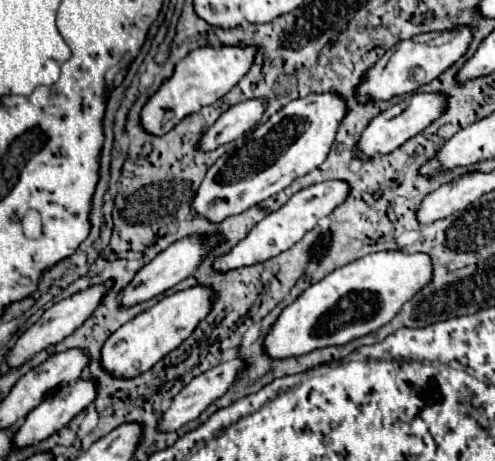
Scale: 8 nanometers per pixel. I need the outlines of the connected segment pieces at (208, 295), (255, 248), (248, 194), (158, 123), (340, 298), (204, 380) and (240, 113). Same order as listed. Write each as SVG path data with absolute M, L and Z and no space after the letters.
M195 286L181 292L175 292L161 302L157 302L153 308L141 312L127 324L123 324L117 332L113 332L103 348L101 348L101 366L105 372L109 372L113 378L135 378L149 368L153 368L163 356L167 356L171 350L175 350L189 334L195 330L195 326L209 314L211 310L213 292Z
M329 180L329 182L313 184L309 188L299 190L297 194L289 198L285 206L275 210L275 214L267 214L261 222L257 222L257 226L253 226L253 230L249 230L249 234L241 242L237 242L237 246L233 246L227 254L217 256L213 260L213 270L227 272L227 270L243 268L243 266L255 266L255 264L267 262L269 258L275 258L277 254L281 254L283 250L289 250L295 242L299 242L309 230L313 230L319 218L329 216L333 208L347 198L347 194L349 194L349 186L339 180Z
M309 94L305 98L293 100L287 106L283 106L279 112L275 112L263 126L255 128L249 136L243 138L243 144L239 144L233 152L225 152L205 174L205 180L201 182L197 196L191 202L191 210L195 216L201 216L213 224L223 222L229 216L241 214L265 198L275 196L279 190L287 188L295 178L305 176L313 168L317 168L329 154L335 138L335 130L345 114L345 104L335 94Z
M205 46L205 48L197 48L197 50L189 52L189 54L175 66L173 74L159 86L159 90L157 90L157 92L147 100L147 104L143 106L143 110L141 110L141 126L143 126L143 130L145 130L147 134L157 134L157 136L167 134L167 132L173 130L185 116L195 114L195 112L199 112L203 106L209 106L209 104L217 102L219 98L223 98L223 96L247 74L249 66L253 64L255 52L257 52L255 48L239 48L239 46L223 46L223 48L219 48L219 50Z
M387 250L363 256L311 284L289 304L267 332L263 350L271 360L285 360L291 356L305 356L317 348L343 346L391 322L401 306L429 280L431 260L427 254Z
M231 358L193 378L177 398L173 398L169 410L161 416L157 430L175 432L183 424L195 420L213 400L227 392L227 388L237 380L239 370L243 370L243 362L239 358Z
M245 100L231 106L227 112L219 116L219 120L201 136L201 152L211 152L223 144L229 144L241 138L247 130L251 130L263 116L265 102L263 100Z

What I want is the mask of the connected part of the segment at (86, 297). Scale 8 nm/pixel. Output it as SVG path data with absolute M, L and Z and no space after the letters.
M111 282L101 284L101 286L91 286L91 288L83 290L83 292L77 292L77 294L73 294L73 296L69 296L69 298L65 298L65 300L53 304L49 310L45 310L43 316L41 316L31 328L27 328L27 330L21 334L21 338L17 340L17 344L7 352L7 356L5 356L7 368L9 368L9 370L21 368L25 362L29 362L29 360L31 360L35 354L39 354L41 350L45 350L45 348L49 348L49 346L55 346L55 344L59 344L63 338L67 338L69 334L73 334L73 332L91 316L91 312L99 306L99 302L101 302L101 298L105 296L105 292L109 290L109 286L111 286Z

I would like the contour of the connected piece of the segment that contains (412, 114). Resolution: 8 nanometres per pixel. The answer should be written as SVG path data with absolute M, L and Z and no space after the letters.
M413 94L409 100L403 100L373 118L369 122L369 126L363 130L363 134L355 146L355 152L365 162L375 158L377 154L389 154L395 148L399 148L405 140L409 140L415 134L419 134L421 130L425 130L435 118L441 116L443 108L445 108L445 98L441 94Z

